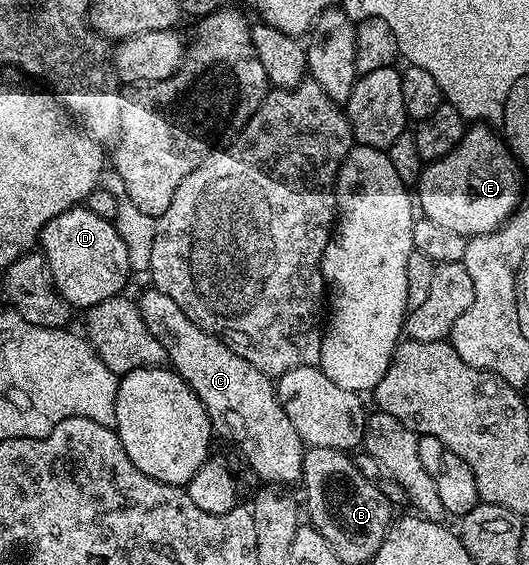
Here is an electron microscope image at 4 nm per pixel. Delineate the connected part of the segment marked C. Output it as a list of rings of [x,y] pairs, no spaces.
[[[148,288],[138,298],[138,305],[142,320],[146,320],[146,328],[150,328],[154,340],[166,348],[171,369],[182,375],[198,400],[202,400],[213,431],[220,435],[228,430],[237,448],[244,453],[249,468],[261,478],[261,483],[299,483],[304,472],[306,447],[298,432],[294,432],[294,424],[290,424],[290,416],[286,416],[278,400],[273,379],[237,354],[223,338],[190,320],[190,316],[186,316],[186,312],[160,290]]]

